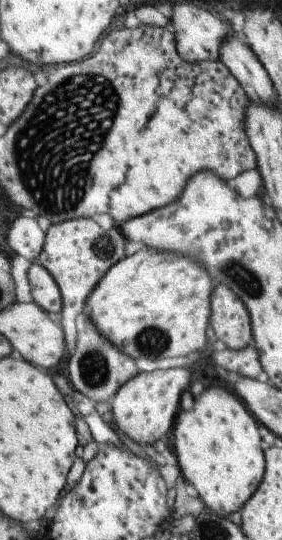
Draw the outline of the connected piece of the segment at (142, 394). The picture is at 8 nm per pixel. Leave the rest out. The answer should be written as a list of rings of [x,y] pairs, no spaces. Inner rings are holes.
[[[170,367],[167,370],[159,369],[152,372],[143,372],[129,381],[117,391],[117,395],[110,402],[114,415],[114,425],[126,436],[134,440],[138,445],[154,445],[156,441],[164,442],[165,435],[172,431],[177,421],[177,415],[181,411],[182,394],[189,389],[192,384],[192,373],[188,368]]]

